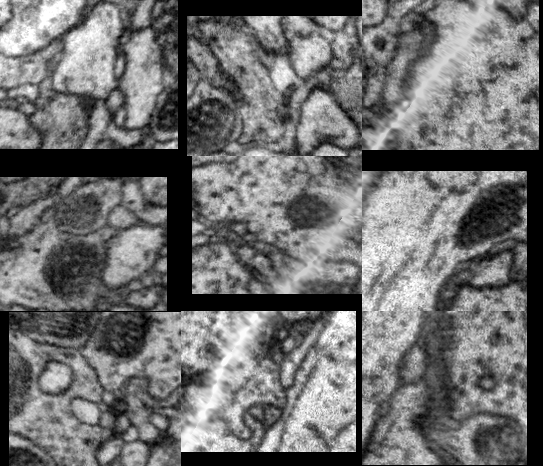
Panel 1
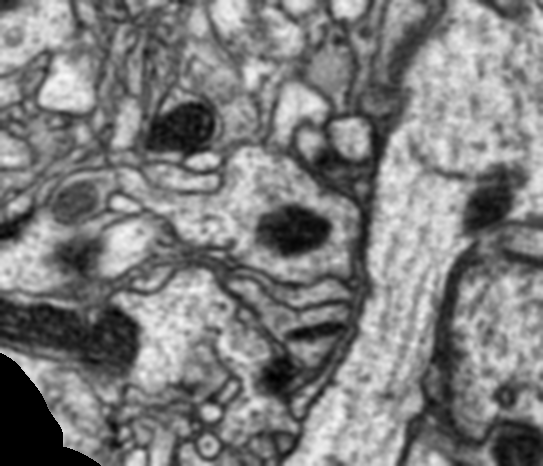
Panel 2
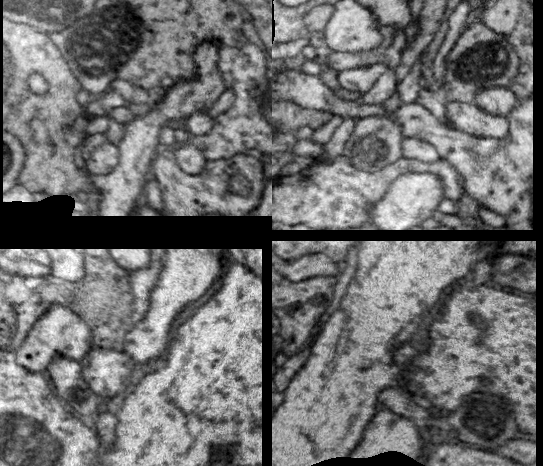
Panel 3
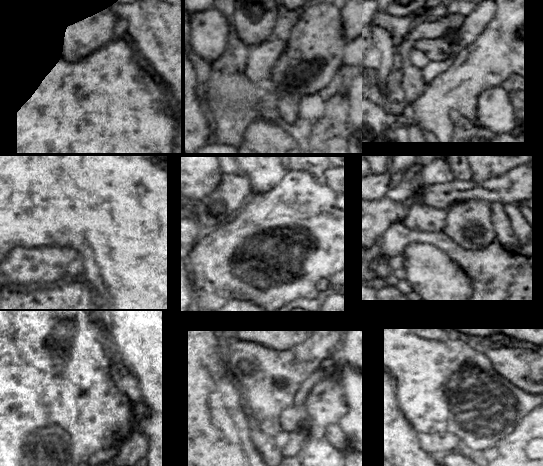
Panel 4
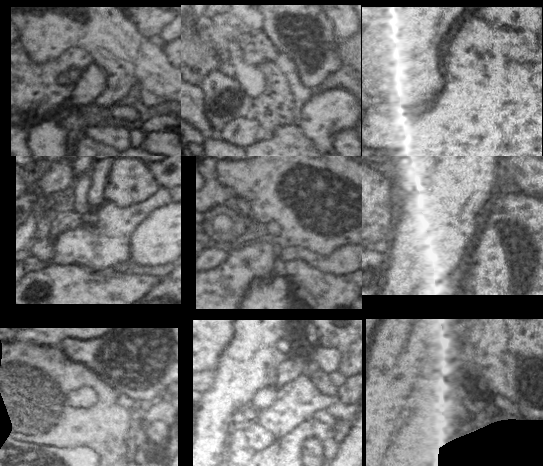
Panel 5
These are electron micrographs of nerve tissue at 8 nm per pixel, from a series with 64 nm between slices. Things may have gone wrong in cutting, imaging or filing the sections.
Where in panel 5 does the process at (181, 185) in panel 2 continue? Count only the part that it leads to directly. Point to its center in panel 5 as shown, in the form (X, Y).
(222, 154)

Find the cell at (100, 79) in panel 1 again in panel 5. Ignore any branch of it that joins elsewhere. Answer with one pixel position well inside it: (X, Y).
(94, 80)

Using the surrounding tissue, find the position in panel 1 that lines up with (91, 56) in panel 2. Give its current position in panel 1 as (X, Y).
(108, 35)

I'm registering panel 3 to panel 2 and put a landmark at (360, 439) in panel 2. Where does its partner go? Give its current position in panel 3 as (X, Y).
(330, 409)

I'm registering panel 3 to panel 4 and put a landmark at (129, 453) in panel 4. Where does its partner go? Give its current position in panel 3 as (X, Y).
(395, 403)

